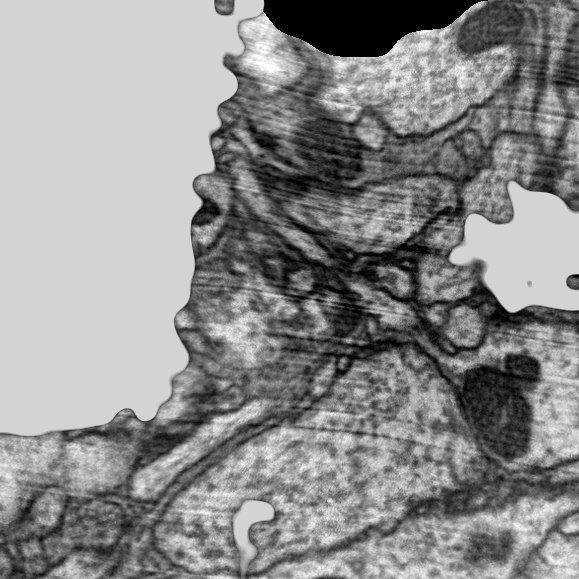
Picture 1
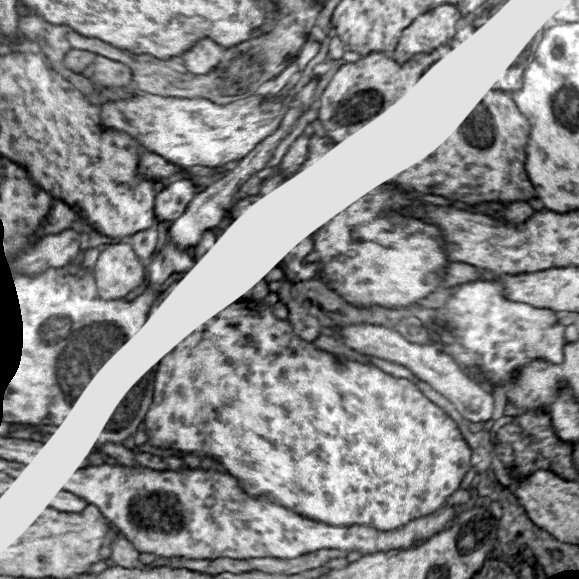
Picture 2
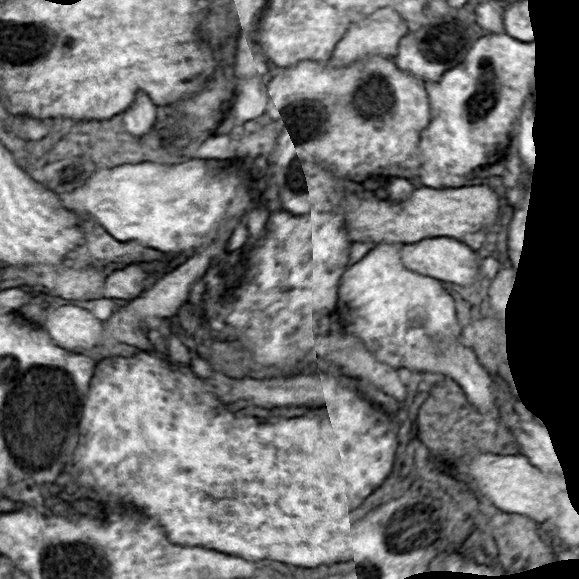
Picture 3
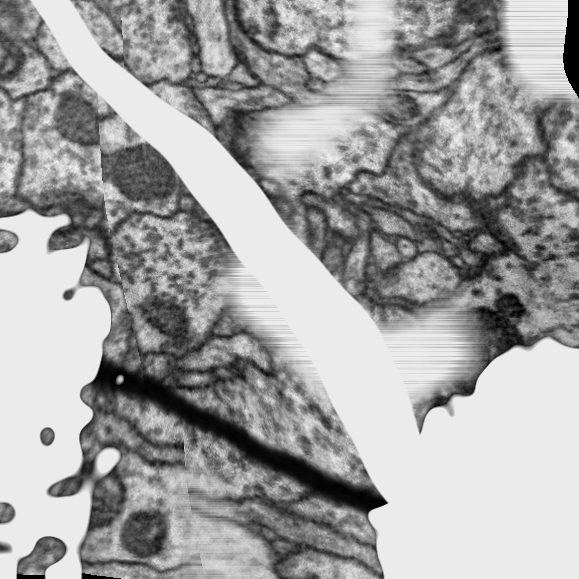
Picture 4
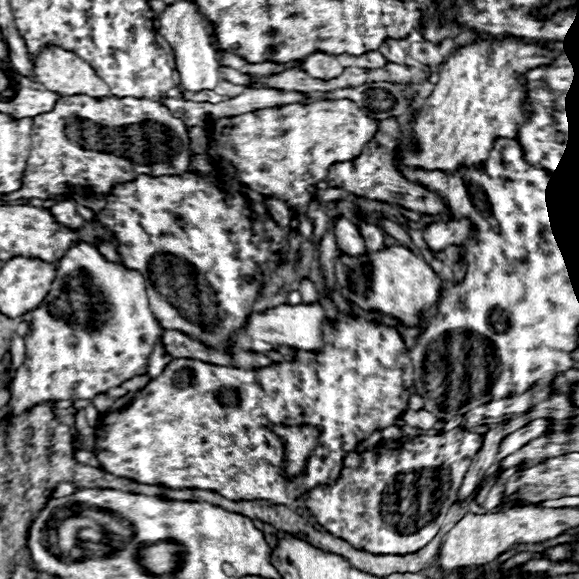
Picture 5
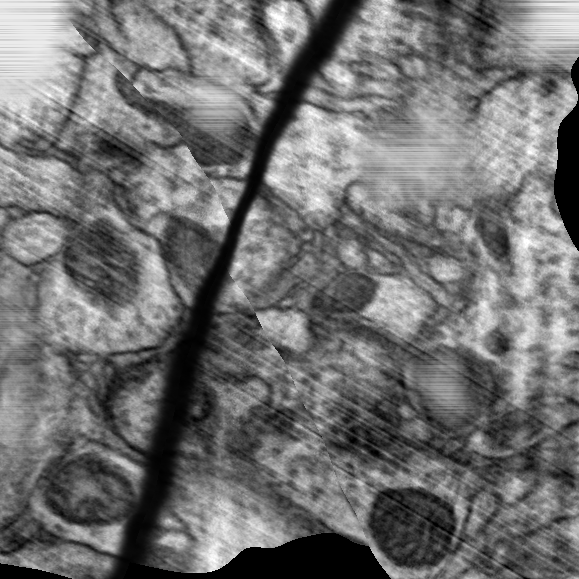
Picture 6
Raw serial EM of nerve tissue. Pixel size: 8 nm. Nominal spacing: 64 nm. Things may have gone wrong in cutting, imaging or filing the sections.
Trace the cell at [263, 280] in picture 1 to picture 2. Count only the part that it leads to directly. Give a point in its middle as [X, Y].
[376, 258]

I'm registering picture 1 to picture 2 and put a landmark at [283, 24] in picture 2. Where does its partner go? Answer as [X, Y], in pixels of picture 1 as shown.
[283, 109]

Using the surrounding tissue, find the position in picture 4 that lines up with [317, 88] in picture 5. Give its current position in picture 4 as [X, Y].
[321, 92]

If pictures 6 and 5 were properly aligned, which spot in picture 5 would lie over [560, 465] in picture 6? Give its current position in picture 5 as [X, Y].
[558, 419]

